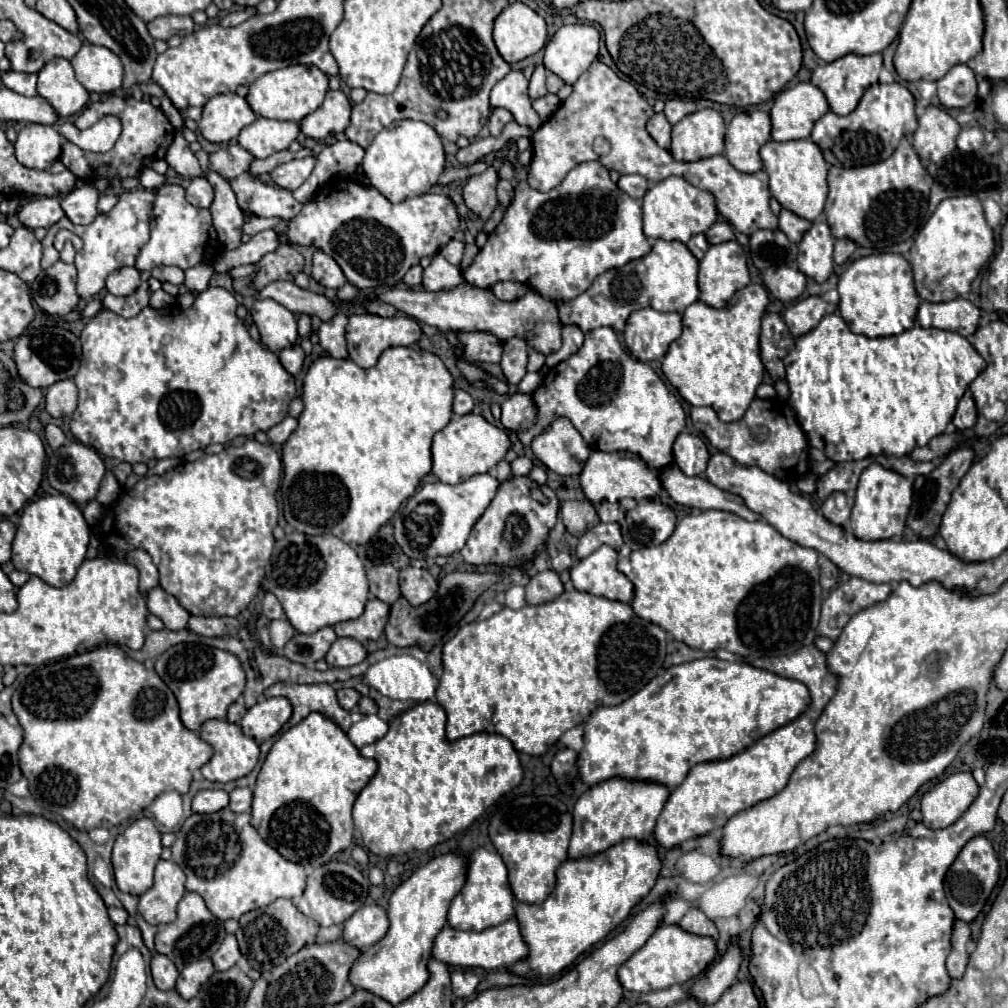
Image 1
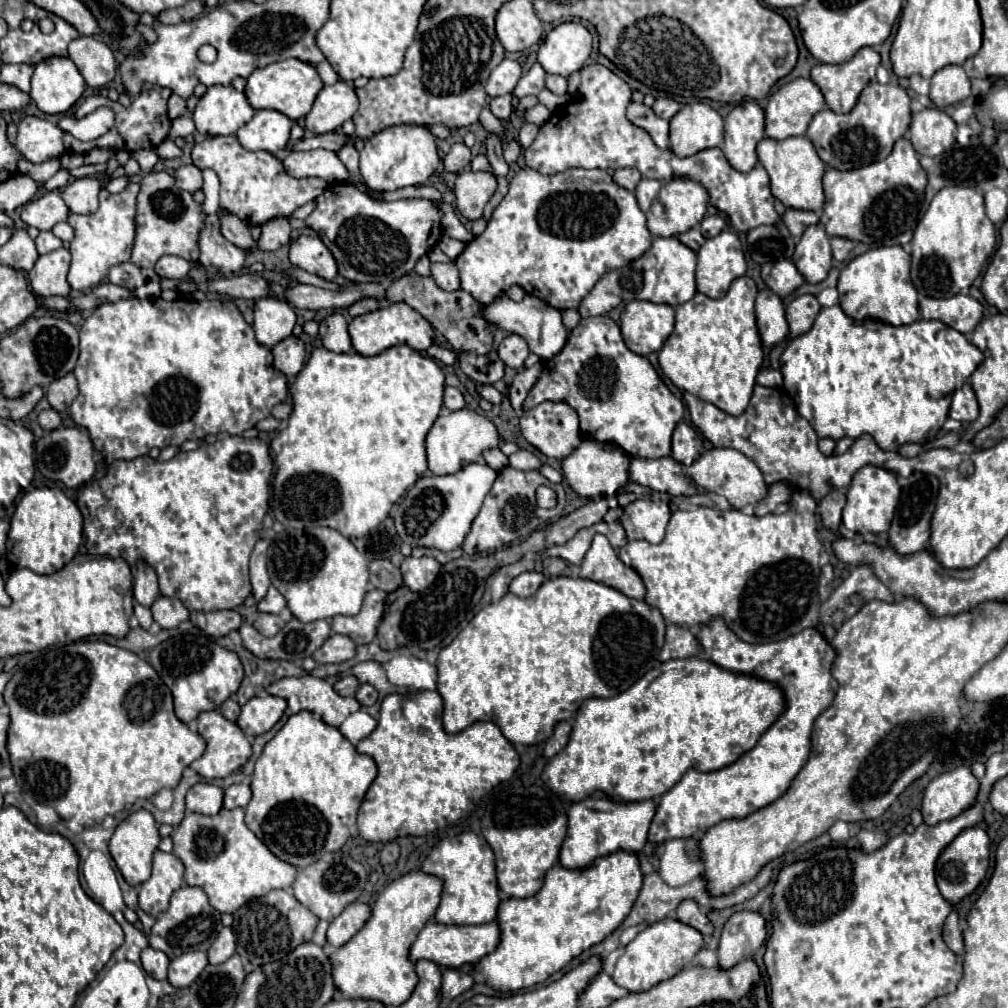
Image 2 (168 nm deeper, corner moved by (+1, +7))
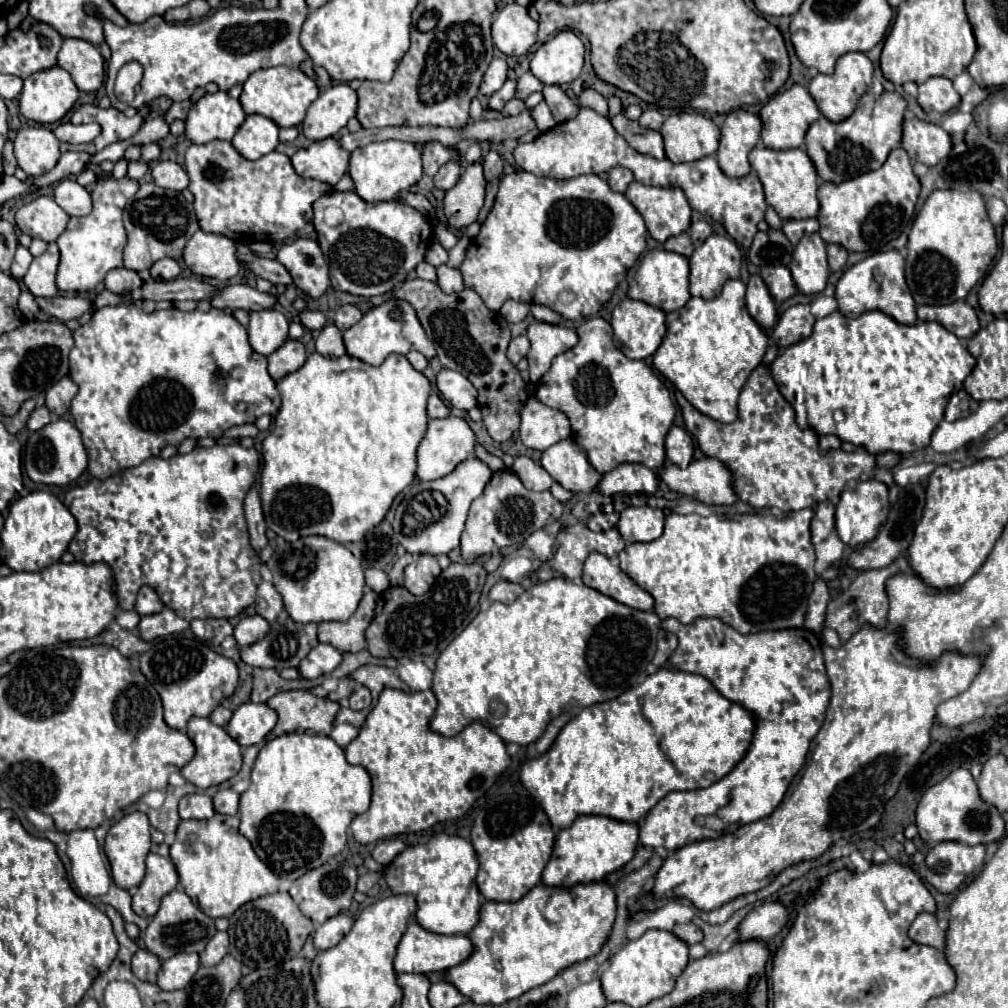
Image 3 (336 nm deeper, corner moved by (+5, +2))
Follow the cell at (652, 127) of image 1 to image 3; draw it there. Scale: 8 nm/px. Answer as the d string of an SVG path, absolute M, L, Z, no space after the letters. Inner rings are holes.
M624 112L614 116L612 124L634 150L642 154L650 154L652 158L658 158L658 160L664 158L662 134L658 130L646 130L644 126L638 124L638 120L630 120Z

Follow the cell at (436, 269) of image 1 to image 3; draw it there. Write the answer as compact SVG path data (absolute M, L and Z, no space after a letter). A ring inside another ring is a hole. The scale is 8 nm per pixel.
M438 266L438 286L444 294L456 294L464 290L464 282L462 282L462 274L456 268L448 268L448 266Z

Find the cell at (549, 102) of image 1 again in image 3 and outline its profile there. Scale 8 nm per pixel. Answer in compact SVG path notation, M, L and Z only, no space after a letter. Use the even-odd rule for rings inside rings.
M512 98L512 100L504 106L502 116L518 116L522 110L526 110L526 104L524 104L522 100L518 100L518 98Z

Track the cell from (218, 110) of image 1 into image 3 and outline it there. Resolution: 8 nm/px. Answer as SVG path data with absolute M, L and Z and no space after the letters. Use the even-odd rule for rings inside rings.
M226 92L204 94L188 112L186 136L194 144L212 140L232 140L246 114L238 100Z

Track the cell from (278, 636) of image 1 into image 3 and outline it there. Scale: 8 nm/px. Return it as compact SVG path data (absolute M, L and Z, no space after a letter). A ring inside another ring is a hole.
M258 614L256 616L246 616L236 624L234 638L236 638L238 646L244 648L244 646L250 646L250 644L262 640L268 634L268 630L270 630L270 624L266 622L266 618L258 616Z

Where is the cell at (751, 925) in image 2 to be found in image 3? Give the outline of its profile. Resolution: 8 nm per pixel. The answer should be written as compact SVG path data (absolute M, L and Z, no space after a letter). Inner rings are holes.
M764 902L760 906L756 906L754 910L750 910L742 922L738 924L738 940L760 940L766 942L768 938L776 936L784 924L786 924L788 912L782 904L778 902Z

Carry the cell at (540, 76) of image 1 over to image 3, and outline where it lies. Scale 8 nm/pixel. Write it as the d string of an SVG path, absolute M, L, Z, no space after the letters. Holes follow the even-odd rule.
M526 72L524 76L520 76L518 78L518 86L516 86L516 98L520 98L520 100L526 100L532 92L536 92L536 90L542 90L542 82L532 74L532 72Z

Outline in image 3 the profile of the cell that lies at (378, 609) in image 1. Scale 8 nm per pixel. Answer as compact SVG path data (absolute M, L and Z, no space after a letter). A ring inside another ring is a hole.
M366 590L358 610L346 622L322 622L318 624L318 640L332 644L340 652L360 652L366 648L364 632L374 618L378 594Z

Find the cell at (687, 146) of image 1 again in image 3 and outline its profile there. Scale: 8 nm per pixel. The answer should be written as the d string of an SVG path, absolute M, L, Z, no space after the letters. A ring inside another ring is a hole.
M680 112L680 114L666 118L660 132L664 136L666 158L672 162L694 162L704 156L716 154L716 150L718 150L718 140L720 140L718 126L698 112Z

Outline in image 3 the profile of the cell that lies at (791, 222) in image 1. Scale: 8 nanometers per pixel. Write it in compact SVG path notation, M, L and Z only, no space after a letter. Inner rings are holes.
M806 218L806 220L786 220L782 226L782 232L786 238L790 238L792 244L796 244L804 234L812 234L818 230L818 220L816 218Z

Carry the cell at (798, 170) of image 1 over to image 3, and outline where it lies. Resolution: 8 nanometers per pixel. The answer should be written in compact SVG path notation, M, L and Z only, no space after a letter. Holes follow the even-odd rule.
M756 146L750 152L750 164L756 170L762 186L764 186L764 194L766 194L766 202L778 212L778 216L782 220L800 220L800 218L814 218L820 210L818 198L816 198L816 190L818 190L818 174L814 170L814 164L810 162L810 156L806 154L806 150L802 148L790 148L790 150L770 150L766 146Z

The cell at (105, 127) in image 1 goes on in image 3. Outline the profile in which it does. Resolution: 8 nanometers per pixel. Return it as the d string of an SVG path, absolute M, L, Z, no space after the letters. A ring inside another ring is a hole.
M60 124L56 130L54 130L54 136L60 140L60 142L70 142L70 144L86 144L86 142L92 142L96 136L100 134L100 126L98 124Z

